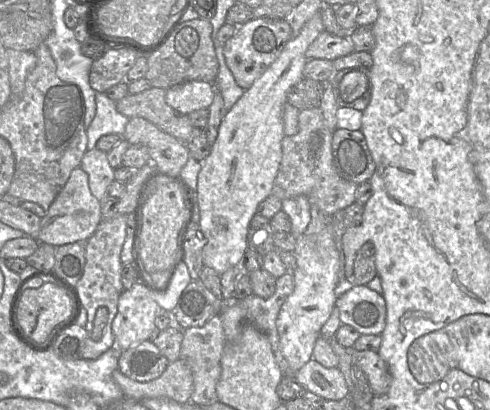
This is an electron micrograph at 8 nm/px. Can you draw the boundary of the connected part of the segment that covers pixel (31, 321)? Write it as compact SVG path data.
M47 283L23 294L18 320L27 335L40 344L46 344L52 332L69 319L75 309L74 301L63 288Z

